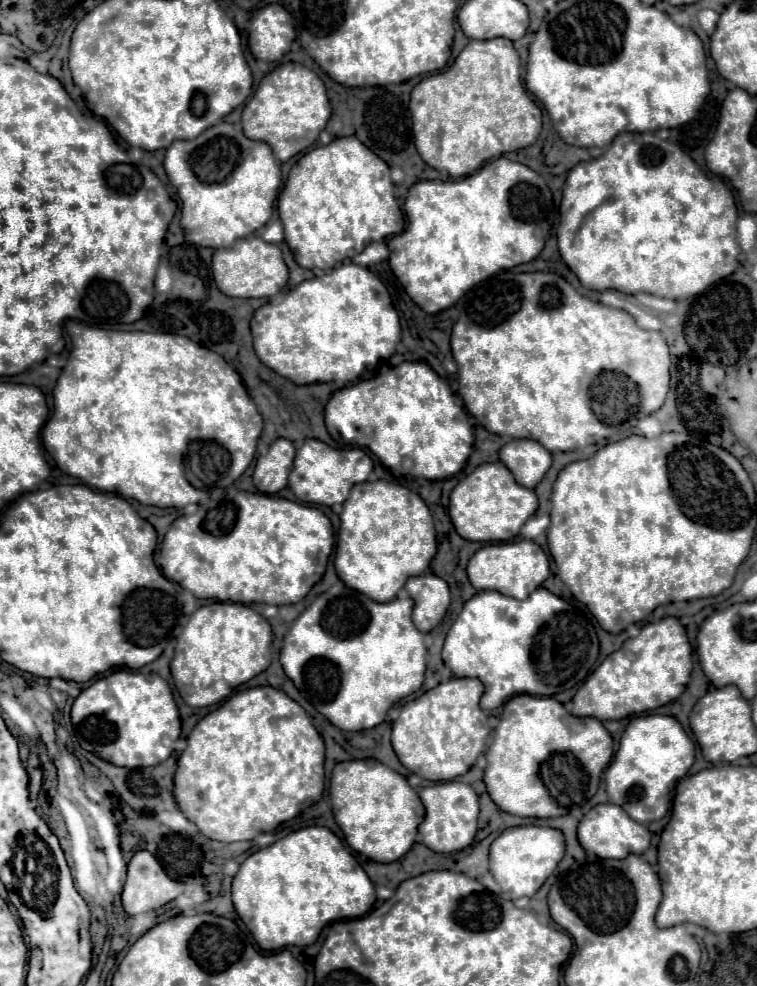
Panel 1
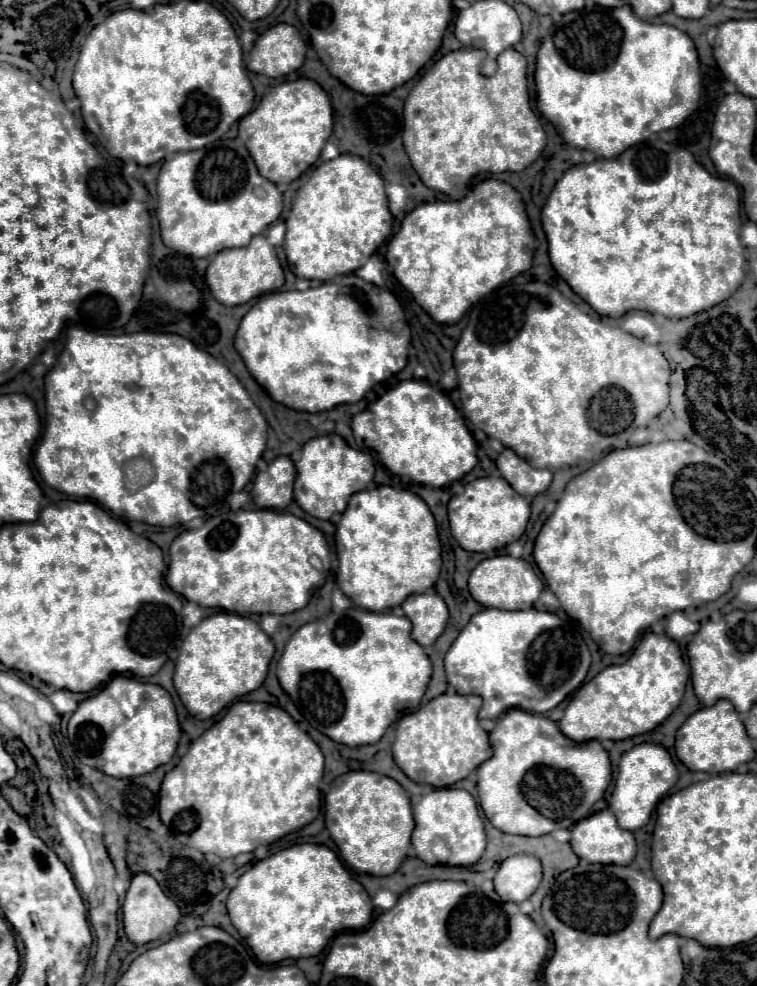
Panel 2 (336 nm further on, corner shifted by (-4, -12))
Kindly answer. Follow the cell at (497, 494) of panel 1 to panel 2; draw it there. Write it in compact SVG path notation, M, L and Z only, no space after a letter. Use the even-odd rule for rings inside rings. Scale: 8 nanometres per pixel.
M479 478L465 486L465 490L449 500L449 524L451 534L463 550L487 552L499 550L517 540L529 522L529 502L519 496L503 478Z

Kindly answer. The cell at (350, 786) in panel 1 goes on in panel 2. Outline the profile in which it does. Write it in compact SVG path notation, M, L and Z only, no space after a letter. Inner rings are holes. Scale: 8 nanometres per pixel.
M359 770L333 780L325 796L325 826L348 867L371 876L389 876L407 856L415 820L409 796L393 778Z

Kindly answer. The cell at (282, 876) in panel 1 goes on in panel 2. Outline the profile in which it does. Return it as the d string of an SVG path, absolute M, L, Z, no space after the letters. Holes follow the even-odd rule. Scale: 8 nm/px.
M297 844L259 860L253 868L249 868L231 890L227 898L227 910L233 926L247 940L257 960L261 964L277 964L287 958L317 956L327 944L327 930L339 932L369 926L373 902L365 888L349 876L333 850L319 844Z

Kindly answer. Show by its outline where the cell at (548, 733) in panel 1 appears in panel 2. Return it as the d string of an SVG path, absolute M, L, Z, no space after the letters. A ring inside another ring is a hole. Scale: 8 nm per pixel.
M511 708L503 718L497 720L495 730L489 734L493 756L477 768L477 790L479 804L489 822L507 834L521 836L543 836L559 828L571 828L583 816L591 814L597 800L603 798L611 784L611 760L599 740L573 742L561 734L559 726L539 714L531 714L519 708Z

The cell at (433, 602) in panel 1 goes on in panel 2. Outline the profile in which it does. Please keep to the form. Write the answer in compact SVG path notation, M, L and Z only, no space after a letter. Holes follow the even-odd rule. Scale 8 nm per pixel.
M425 592L409 596L401 606L405 616L413 622L413 640L421 646L433 646L449 620L445 600L437 592Z

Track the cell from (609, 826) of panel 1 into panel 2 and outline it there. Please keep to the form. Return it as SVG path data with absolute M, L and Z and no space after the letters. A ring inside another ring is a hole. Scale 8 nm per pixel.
M605 808L601 812L595 812L583 820L579 820L579 824L573 826L571 830L571 848L573 852L587 862L597 862L597 864L619 864L619 866L629 866L637 854L637 842L633 832L627 832L623 828L619 828L615 814Z

